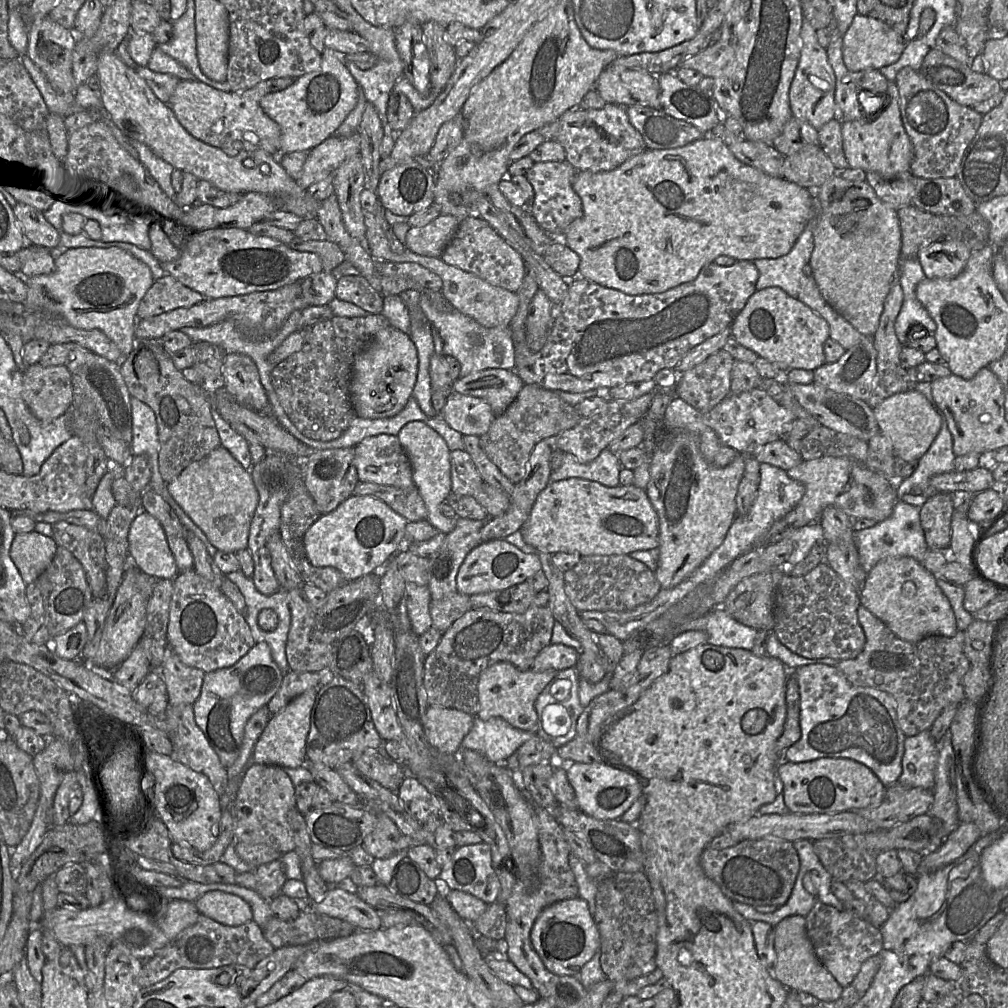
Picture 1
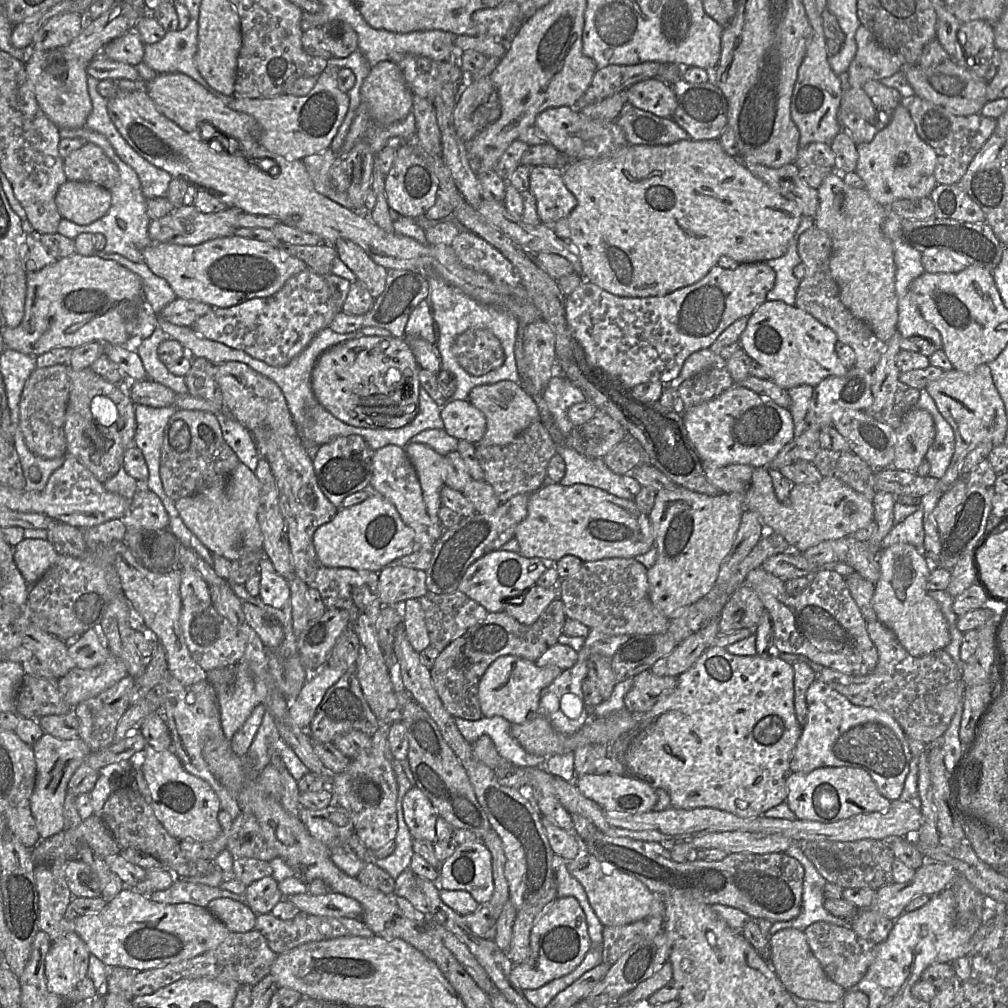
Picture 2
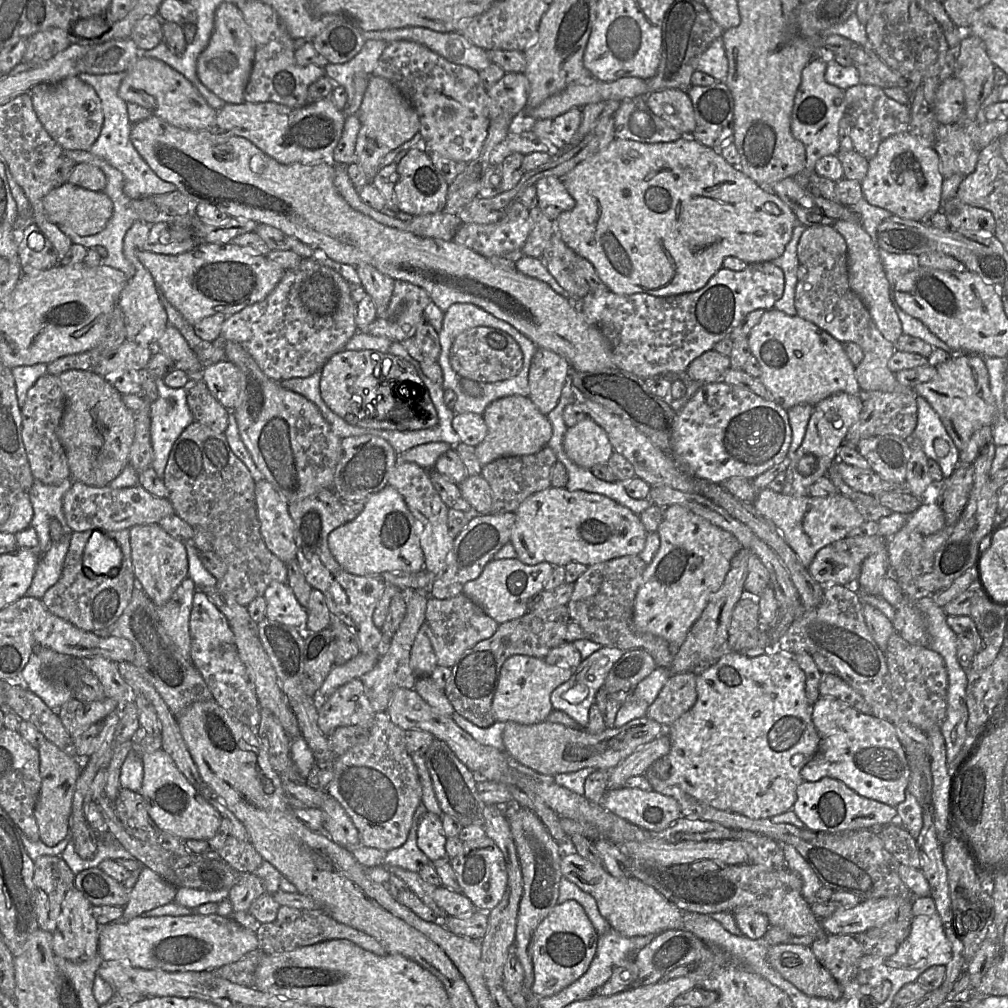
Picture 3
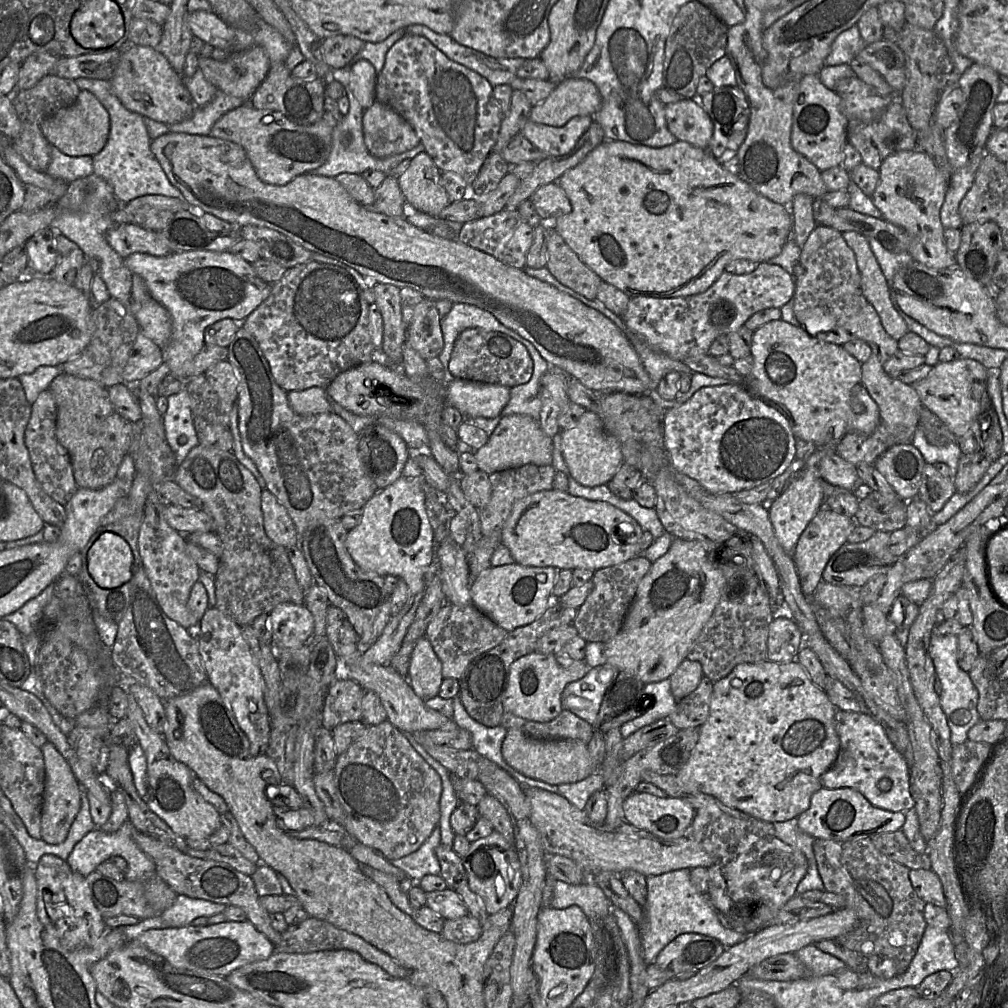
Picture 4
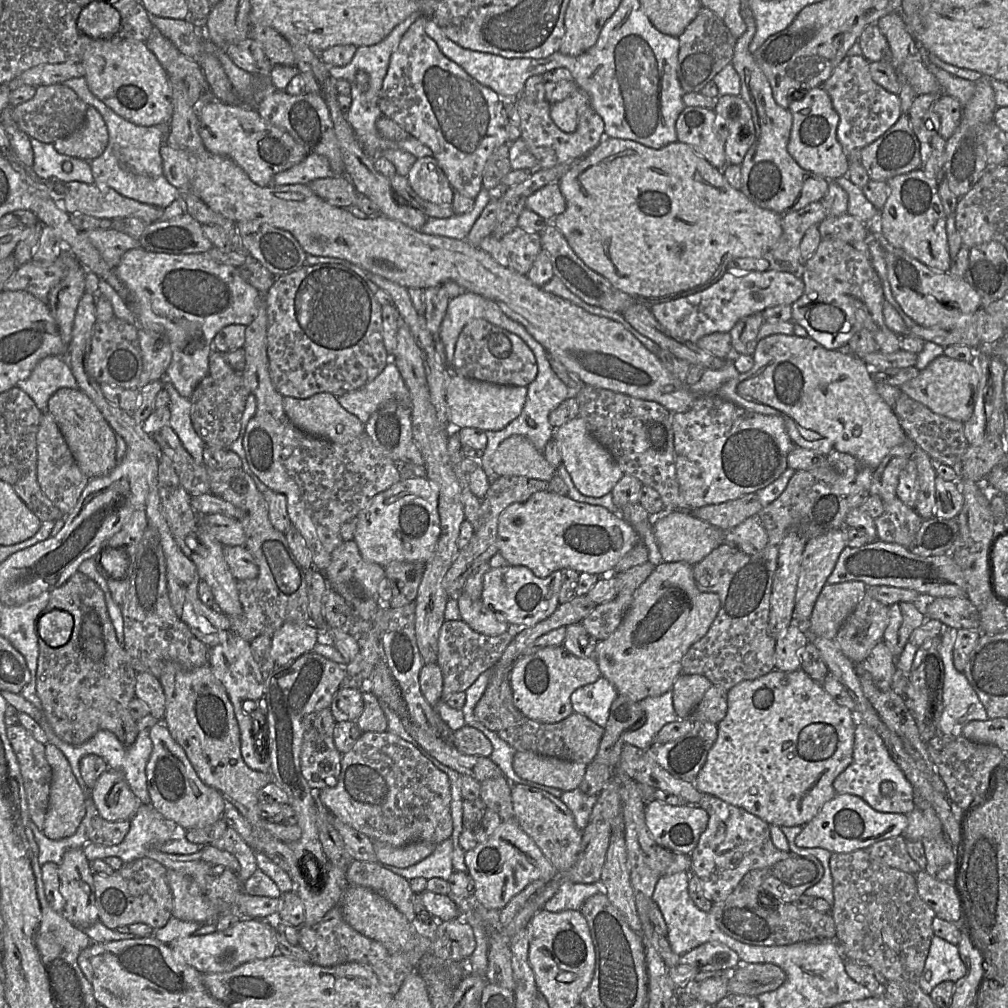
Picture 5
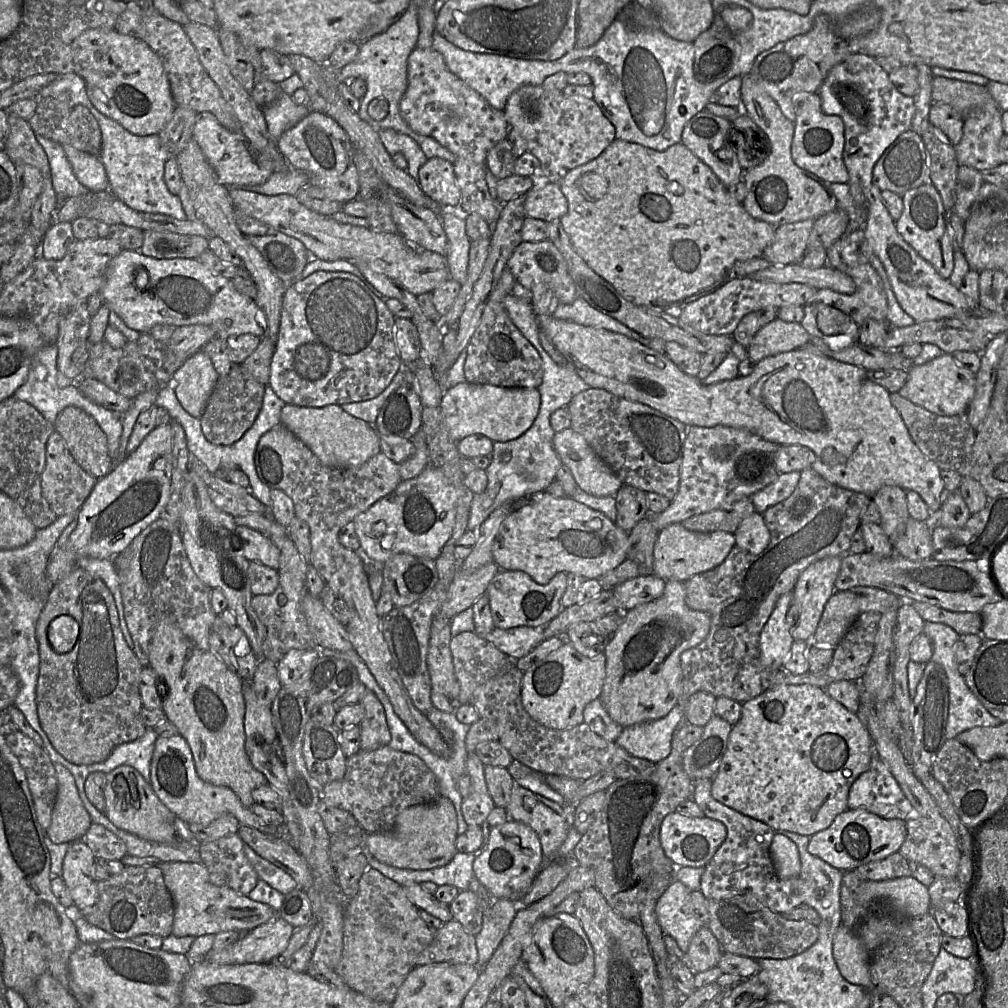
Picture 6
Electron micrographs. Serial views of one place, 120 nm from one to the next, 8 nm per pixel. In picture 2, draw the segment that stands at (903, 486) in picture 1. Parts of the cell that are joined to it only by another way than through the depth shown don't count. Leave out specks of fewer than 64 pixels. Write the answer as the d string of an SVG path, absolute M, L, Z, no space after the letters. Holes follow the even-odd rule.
M926 388L920 390L917 407L928 411L935 423L936 435L926 452L925 460L930 464L929 476L940 479L946 473L955 451L954 432Z

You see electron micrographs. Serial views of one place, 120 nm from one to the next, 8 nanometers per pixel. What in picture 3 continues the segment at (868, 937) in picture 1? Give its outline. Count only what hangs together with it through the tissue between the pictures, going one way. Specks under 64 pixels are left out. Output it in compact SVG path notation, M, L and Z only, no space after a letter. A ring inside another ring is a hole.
M830 934L814 939L811 946L818 961L841 982L850 982L858 973L861 958L866 955L855 935Z

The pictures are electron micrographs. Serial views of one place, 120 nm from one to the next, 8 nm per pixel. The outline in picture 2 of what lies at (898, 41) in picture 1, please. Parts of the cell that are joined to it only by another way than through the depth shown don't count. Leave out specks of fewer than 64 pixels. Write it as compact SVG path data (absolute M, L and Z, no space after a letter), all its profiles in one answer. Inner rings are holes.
M865 26L858 27L855 42L857 51L847 71L851 87L861 88L867 81L891 77L904 67L903 58L883 47Z

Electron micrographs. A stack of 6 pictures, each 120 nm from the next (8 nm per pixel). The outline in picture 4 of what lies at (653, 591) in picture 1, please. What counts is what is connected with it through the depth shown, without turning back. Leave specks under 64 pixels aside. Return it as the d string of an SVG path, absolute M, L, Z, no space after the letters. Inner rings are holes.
M636 556L614 566L594 571L591 578L593 588L583 604L578 608L573 621L578 635L587 642L606 643L620 630L626 614L635 598L641 579L649 571L652 563L642 556Z

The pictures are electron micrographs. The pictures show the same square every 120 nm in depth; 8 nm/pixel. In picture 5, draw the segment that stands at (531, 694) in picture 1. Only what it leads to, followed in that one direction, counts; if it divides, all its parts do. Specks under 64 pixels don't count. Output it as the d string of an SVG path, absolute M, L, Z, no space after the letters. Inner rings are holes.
M562 645L521 657L512 669L510 686L515 707L526 717L544 724L560 722L574 713L571 695L602 676L595 658L579 658Z

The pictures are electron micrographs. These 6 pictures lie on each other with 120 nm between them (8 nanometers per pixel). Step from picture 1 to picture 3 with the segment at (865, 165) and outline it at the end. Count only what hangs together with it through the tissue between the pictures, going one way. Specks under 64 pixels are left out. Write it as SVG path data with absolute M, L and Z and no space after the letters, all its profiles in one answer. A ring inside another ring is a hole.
M909 132L895 134L879 145L876 155L868 160L868 172L861 182L863 198L873 206L888 210L893 215L922 222L925 216L941 210L944 178L940 172L940 158L935 149L922 144Z

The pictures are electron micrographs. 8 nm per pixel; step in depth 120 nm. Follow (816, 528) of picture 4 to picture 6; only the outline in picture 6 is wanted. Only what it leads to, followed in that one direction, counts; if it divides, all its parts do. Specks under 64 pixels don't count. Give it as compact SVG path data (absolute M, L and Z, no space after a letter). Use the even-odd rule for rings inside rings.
M834 556L824 558L810 564L799 575L797 583L793 589L792 600L792 625L790 632L794 640L811 641L824 607L835 591L834 583L837 579L842 557Z

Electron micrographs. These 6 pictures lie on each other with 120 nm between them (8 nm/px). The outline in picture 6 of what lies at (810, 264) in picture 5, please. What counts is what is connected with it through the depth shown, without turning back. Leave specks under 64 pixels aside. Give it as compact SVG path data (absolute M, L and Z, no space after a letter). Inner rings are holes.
M870 263L859 264L853 267L848 267L843 272L849 275L856 284L856 291L851 295L842 294L831 289L822 288L817 289L813 299L804 306L804 318L801 325L807 332L814 336L818 334L823 337L823 333L817 326L818 311L825 306L832 306L838 310L843 311L851 318L851 325L849 331L845 334L834 335L836 337L855 337L855 342L858 341L861 326L868 319L875 319L878 321L886 321L888 313L887 296L884 290L884 285L881 277Z

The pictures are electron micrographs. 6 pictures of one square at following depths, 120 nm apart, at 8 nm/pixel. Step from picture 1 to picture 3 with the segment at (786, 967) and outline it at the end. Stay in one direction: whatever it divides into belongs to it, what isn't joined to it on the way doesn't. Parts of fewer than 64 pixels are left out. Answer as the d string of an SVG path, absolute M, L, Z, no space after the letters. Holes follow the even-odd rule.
M778 944L769 949L768 960L783 978L809 996L837 1000L843 994L841 984L818 961L811 946Z

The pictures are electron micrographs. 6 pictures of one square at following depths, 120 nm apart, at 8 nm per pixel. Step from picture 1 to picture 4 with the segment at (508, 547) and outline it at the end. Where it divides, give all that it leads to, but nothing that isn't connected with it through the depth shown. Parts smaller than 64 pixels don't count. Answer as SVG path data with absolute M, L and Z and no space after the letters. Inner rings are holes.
M516 562L489 567L480 573L469 588L472 604L510 632L530 624L545 612L554 600L552 589L559 571L554 567L527 567Z

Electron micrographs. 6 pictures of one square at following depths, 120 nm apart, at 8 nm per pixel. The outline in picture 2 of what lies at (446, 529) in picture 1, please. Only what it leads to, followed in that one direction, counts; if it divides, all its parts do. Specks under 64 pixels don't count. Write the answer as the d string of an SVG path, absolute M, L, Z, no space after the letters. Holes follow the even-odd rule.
M409 442L404 449L416 470L427 513L433 522L440 523L440 491L445 485L444 457L422 443Z

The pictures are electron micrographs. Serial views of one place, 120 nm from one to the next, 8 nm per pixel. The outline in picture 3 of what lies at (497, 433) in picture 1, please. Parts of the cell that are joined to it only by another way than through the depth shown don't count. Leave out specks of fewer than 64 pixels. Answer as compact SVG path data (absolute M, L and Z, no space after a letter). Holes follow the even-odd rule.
M547 445L535 454L501 457L482 466L480 475L492 490L490 513L515 512L527 497L550 487L551 469L556 461L553 450Z

